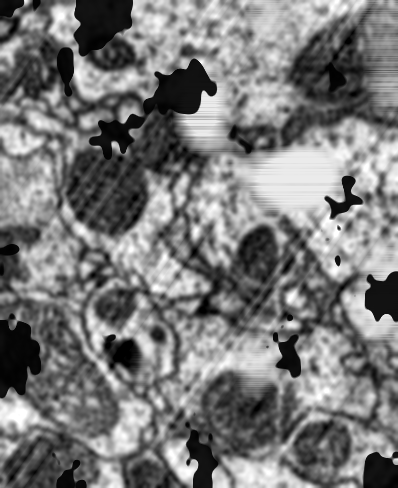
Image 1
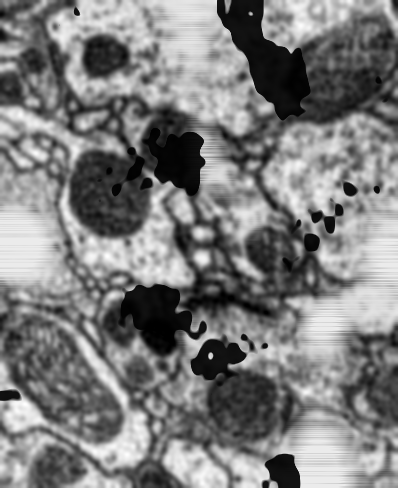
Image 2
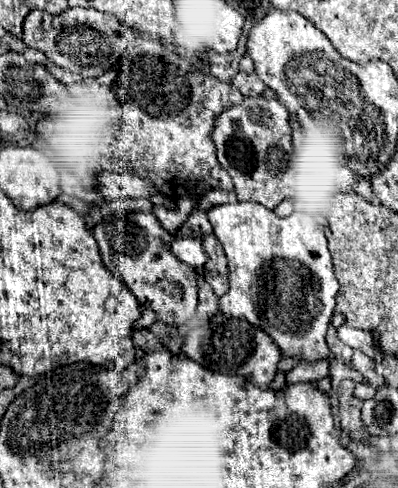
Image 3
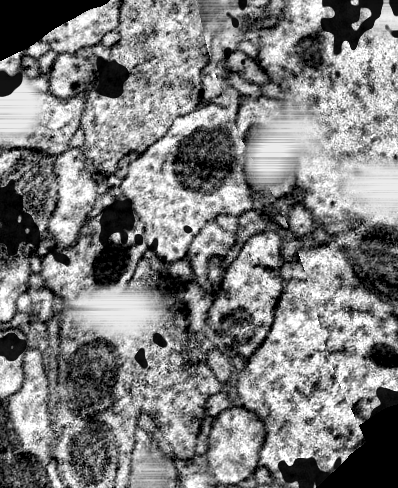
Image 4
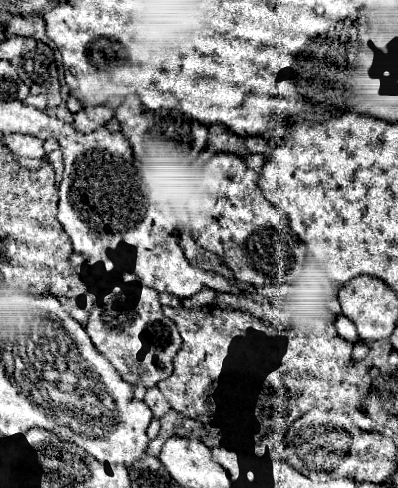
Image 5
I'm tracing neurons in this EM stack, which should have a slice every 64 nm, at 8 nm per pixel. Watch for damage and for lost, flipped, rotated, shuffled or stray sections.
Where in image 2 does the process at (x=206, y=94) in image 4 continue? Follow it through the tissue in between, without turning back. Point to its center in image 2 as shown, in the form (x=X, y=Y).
(x=28, y=146)

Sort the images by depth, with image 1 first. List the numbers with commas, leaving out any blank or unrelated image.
1, 5, 2, 3, 4

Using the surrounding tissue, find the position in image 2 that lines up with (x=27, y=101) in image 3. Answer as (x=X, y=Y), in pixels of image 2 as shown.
(x=375, y=382)

